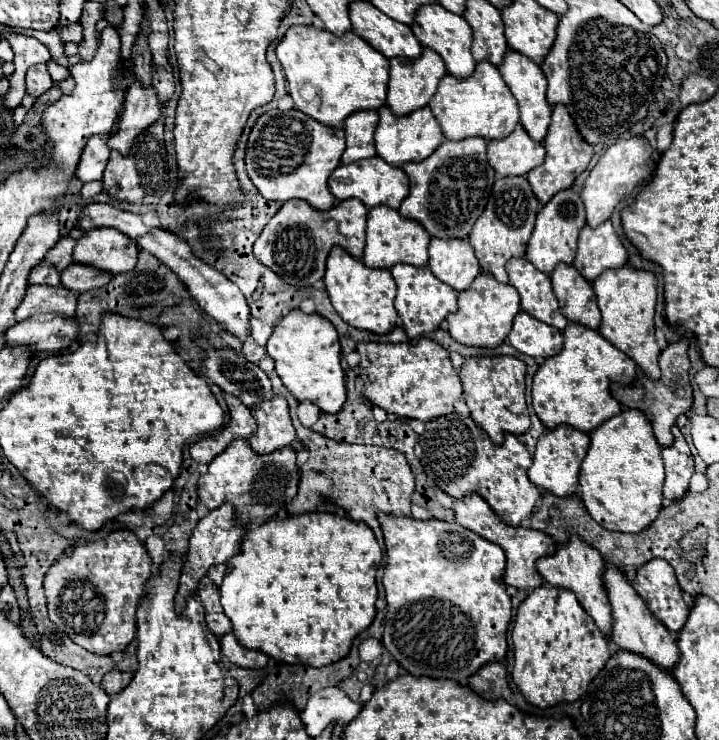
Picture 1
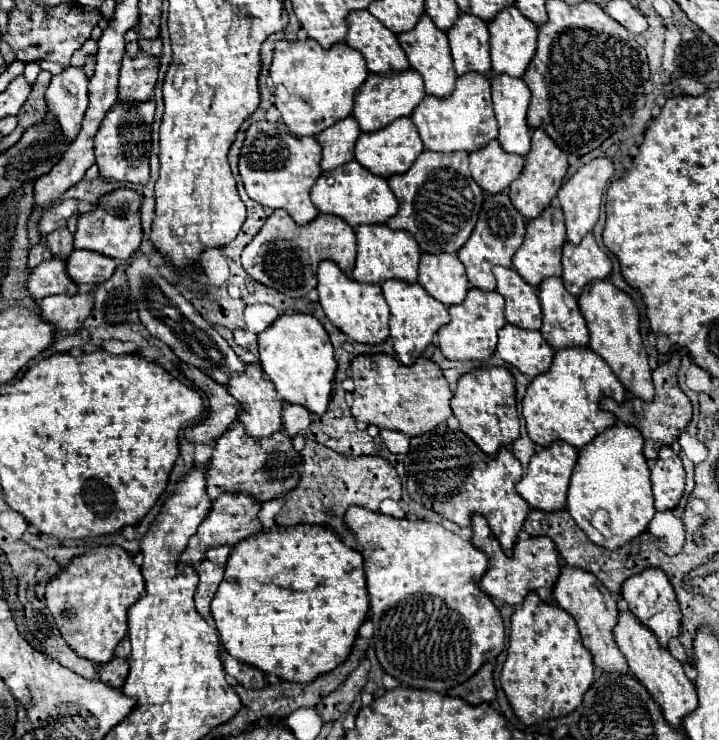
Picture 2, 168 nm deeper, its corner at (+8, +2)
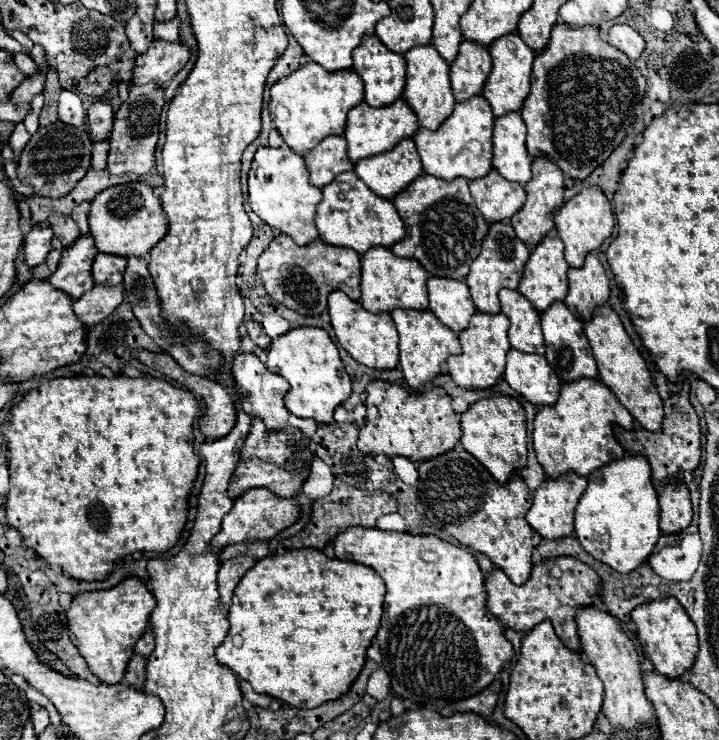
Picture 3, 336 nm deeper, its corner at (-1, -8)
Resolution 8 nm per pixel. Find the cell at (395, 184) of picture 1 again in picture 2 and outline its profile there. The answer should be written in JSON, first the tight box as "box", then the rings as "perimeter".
{"box":[312,160,398,226],"perimeter":[[[356,160],[334,168],[330,172],[322,172],[316,184],[312,186],[312,202],[318,206],[324,214],[338,214],[350,222],[350,226],[358,224],[382,224],[386,218],[394,216],[398,212],[398,200],[392,194],[388,180],[382,176],[372,174],[364,166],[360,166]]]}

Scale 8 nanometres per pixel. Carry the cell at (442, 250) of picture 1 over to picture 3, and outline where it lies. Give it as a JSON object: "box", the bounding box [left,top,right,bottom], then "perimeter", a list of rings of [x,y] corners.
{"box":[429,278,477,334],"perimeter":[[[429,278],[429,310],[455,334],[469,326],[471,316],[477,312],[469,288],[463,280]]]}

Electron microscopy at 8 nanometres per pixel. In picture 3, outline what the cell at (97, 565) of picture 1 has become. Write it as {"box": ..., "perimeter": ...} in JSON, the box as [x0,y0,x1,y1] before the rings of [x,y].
{"box":[67,578,155,684],"perimeter":[[[127,578],[111,590],[85,592],[73,598],[71,608],[67,610],[71,640],[85,658],[89,670],[103,684],[123,682],[129,658],[133,656],[133,646],[143,636],[155,604],[151,590],[139,578]]]}

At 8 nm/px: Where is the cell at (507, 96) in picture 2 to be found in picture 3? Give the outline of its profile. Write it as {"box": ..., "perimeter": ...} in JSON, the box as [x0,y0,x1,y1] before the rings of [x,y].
{"box":[493,112,531,184],"perimeter":[[[511,112],[509,116],[501,116],[495,120],[493,130],[493,168],[511,182],[527,184],[531,180],[531,156],[527,156],[525,148],[523,118],[519,112]]]}

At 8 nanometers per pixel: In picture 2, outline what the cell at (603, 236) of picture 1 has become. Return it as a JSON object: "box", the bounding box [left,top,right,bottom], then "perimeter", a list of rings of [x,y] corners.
{"box":[562,232,612,296],"perimeter":[[[588,232],[580,244],[566,242],[562,254],[562,278],[570,294],[580,296],[584,284],[594,278],[606,278],[612,270],[610,256],[598,246],[592,232]]]}

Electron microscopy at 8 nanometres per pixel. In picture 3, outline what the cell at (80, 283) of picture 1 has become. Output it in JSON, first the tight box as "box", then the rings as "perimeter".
{"box":[93,254,127,286],"perimeter":[[[99,254],[93,262],[93,280],[99,286],[117,286],[123,282],[123,268],[127,266],[127,258],[123,256],[107,256]]]}

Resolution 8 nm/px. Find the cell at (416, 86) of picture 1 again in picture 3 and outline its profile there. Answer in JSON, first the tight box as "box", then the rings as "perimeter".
{"box":[343,100,419,164],"perimeter":[[[397,100],[395,104],[391,104],[391,108],[377,108],[377,110],[367,108],[367,104],[361,102],[347,116],[347,126],[343,134],[347,140],[347,156],[355,164],[361,158],[391,150],[403,138],[413,138],[417,130],[419,126],[415,124],[415,114],[411,114],[411,108],[403,106],[403,100]]]}

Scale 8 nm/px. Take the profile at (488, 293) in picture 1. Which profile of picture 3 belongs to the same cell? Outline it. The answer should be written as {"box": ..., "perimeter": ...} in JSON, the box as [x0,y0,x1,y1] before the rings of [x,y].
{"box":[447,312,511,390],"perimeter":[[[477,312],[471,318],[469,328],[459,334],[463,354],[451,356],[451,360],[447,360],[447,372],[459,388],[485,390],[485,388],[491,388],[497,384],[497,380],[505,372],[505,356],[511,350],[509,340],[507,340],[507,330],[509,330],[509,324],[507,324],[507,316],[503,316],[503,314],[487,316],[487,314]]]}

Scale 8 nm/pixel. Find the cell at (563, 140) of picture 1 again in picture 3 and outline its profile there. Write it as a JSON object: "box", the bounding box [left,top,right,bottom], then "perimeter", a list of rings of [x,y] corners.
{"box":[511,158,565,248],"perimeter":[[[543,158],[533,160],[531,172],[533,172],[533,178],[525,184],[527,202],[511,218],[511,226],[517,234],[517,238],[533,248],[553,230],[553,214],[563,206],[563,178],[565,176],[563,176],[563,172],[559,172],[559,168],[555,164],[551,164],[551,160],[543,160]]]}

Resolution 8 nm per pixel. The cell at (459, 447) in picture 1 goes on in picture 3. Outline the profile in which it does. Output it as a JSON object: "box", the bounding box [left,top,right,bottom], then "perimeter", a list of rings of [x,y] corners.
{"box":[417,444,533,586],"perimeter":[[[457,444],[451,452],[419,464],[417,488],[423,514],[433,526],[447,530],[463,546],[485,554],[517,586],[529,580],[533,568],[533,528],[527,524],[525,514],[531,508],[533,496],[519,476],[513,476],[507,484],[495,482],[495,478]]]}

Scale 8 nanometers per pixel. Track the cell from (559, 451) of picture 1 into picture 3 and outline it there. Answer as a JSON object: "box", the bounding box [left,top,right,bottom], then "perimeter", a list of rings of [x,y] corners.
{"box":[527,476,587,540],"perimeter":[[[559,476],[559,480],[551,480],[547,478],[543,482],[543,486],[537,488],[537,492],[533,494],[533,506],[527,512],[527,522],[529,526],[547,540],[557,540],[557,538],[565,538],[573,534],[573,514],[575,514],[575,506],[581,498],[581,494],[587,488],[587,480],[583,480],[581,476]]]}

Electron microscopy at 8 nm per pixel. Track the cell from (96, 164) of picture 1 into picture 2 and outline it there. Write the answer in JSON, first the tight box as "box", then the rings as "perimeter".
{"box":[46,68,88,142],"perimeter":[[[66,68],[62,74],[52,76],[46,90],[46,104],[50,114],[60,118],[66,140],[74,142],[88,108],[88,78],[82,74],[82,70]]]}

